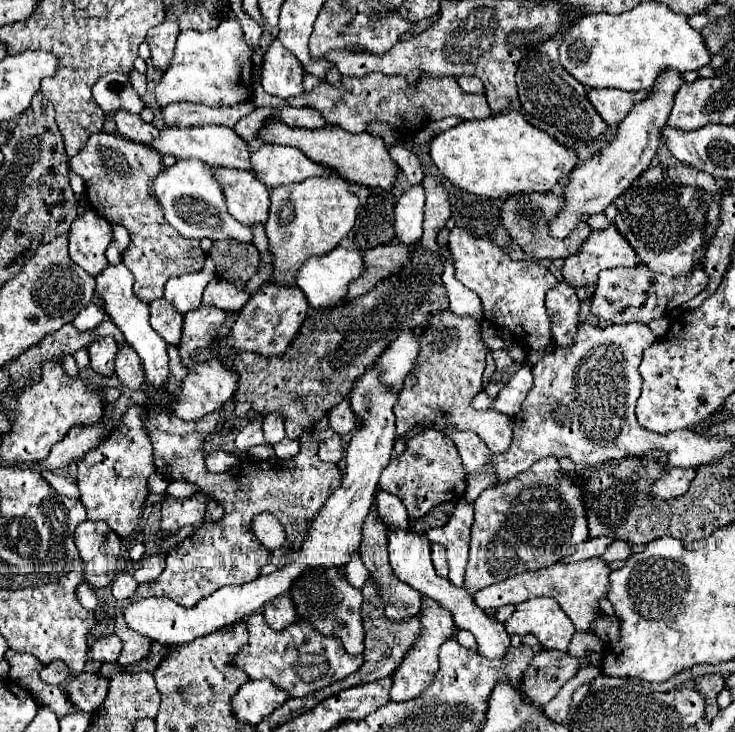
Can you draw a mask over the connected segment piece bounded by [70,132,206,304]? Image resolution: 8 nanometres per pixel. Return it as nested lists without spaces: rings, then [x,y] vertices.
[[[106,132],[92,134],[84,150],[70,158],[70,170],[86,182],[86,196],[92,208],[104,218],[110,216],[108,222],[118,222],[130,232],[130,244],[122,252],[122,262],[134,274],[134,294],[144,304],[162,296],[164,282],[170,276],[200,272],[206,260],[200,240],[186,240],[162,216],[152,194],[152,178],[160,172],[160,164],[160,152],[154,148]]]

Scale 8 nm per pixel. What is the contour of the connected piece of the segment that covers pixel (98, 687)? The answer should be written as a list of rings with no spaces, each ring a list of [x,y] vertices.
[[[84,672],[84,674],[78,674],[76,678],[72,678],[64,690],[72,698],[72,704],[78,710],[94,712],[96,708],[100,708],[104,704],[106,696],[108,696],[108,686],[110,686],[108,678]]]

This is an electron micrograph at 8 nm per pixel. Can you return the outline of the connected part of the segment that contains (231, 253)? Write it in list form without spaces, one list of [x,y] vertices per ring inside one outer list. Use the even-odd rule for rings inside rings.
[[[216,240],[208,258],[216,262],[218,278],[228,280],[238,290],[254,276],[256,264],[260,262],[260,252],[252,242],[236,242],[236,240]]]

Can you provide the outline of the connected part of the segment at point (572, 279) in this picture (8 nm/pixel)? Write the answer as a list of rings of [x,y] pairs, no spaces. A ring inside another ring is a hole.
[[[616,224],[604,230],[594,230],[580,250],[566,258],[564,278],[574,286],[596,282],[598,272],[614,266],[636,266],[638,256],[630,242],[620,234]]]

